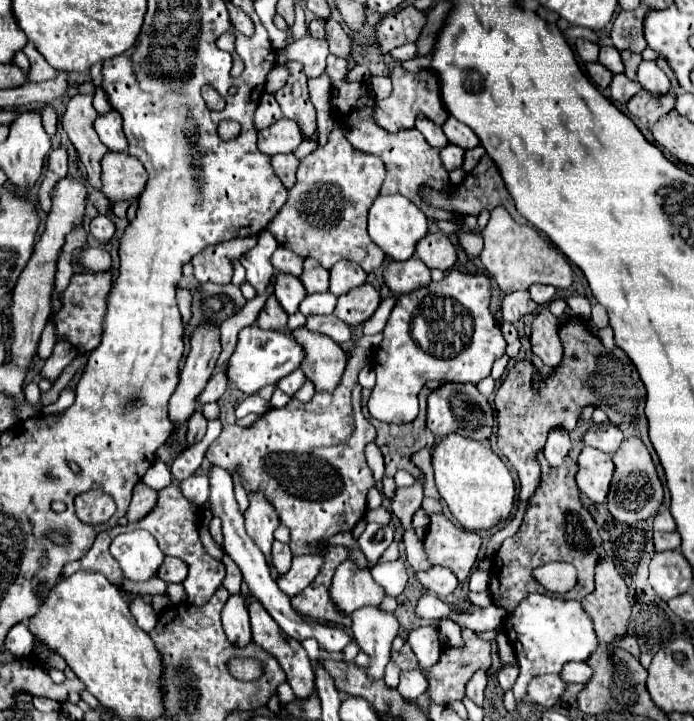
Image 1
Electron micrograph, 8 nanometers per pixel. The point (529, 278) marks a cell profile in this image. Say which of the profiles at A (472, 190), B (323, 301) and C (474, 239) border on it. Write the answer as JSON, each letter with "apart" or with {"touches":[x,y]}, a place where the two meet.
{"A":{"touches":[509,214]},"B":"apart","C":{"touches":[483,244]}}

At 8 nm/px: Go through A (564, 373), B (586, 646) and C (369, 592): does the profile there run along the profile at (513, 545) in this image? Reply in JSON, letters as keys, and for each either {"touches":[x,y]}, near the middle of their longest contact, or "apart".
{"A":{"touches":[525,505]},"B":{"touches":[523,599]},"C":"apart"}

